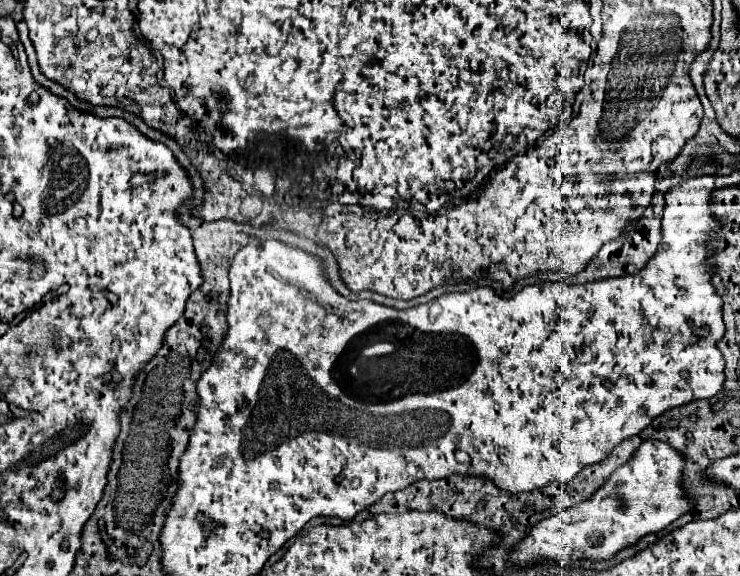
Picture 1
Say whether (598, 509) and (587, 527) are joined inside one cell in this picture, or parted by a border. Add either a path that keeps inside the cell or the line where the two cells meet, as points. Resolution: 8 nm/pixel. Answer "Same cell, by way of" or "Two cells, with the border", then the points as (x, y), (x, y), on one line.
Same cell, by way of (593, 518)

